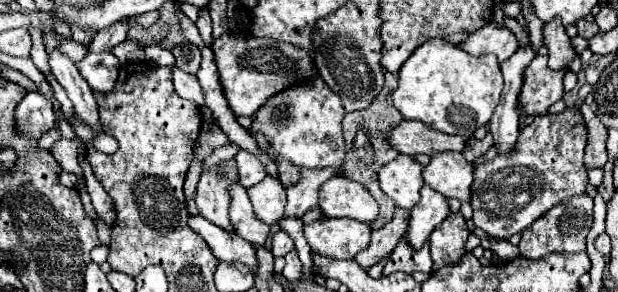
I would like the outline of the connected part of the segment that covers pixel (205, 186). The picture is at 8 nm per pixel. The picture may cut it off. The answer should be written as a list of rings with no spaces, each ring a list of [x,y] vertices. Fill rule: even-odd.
[[[227,159],[219,165],[203,169],[197,185],[197,207],[199,213],[221,229],[233,231],[229,225],[229,189],[239,181],[235,159]]]

